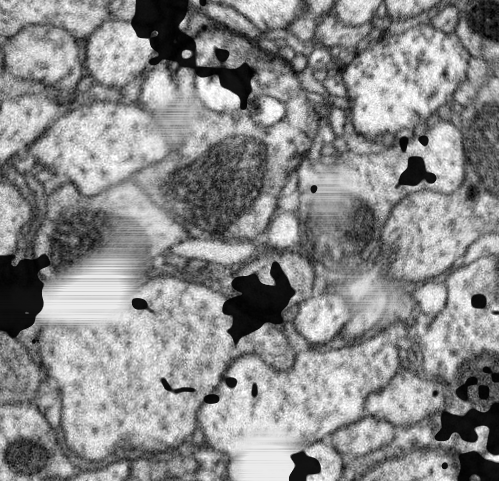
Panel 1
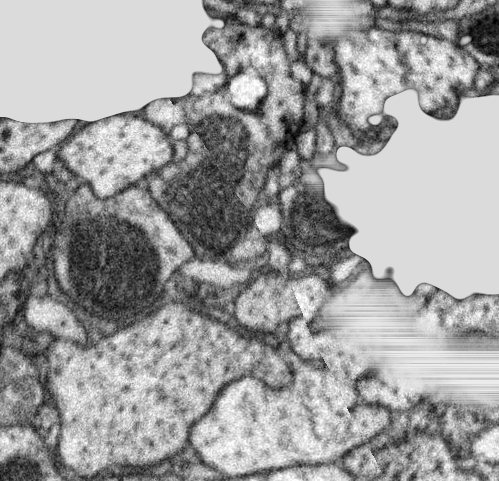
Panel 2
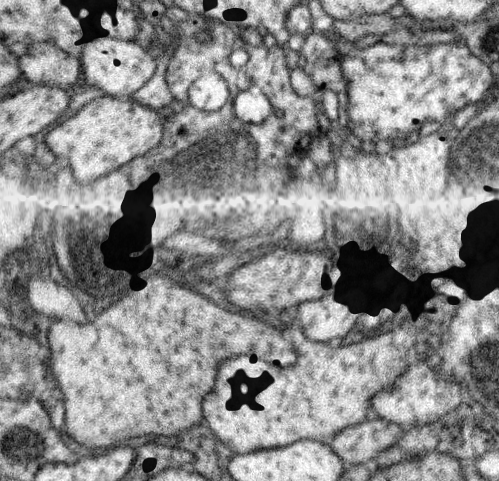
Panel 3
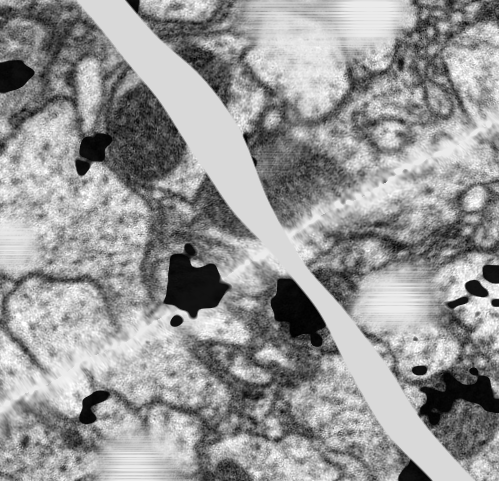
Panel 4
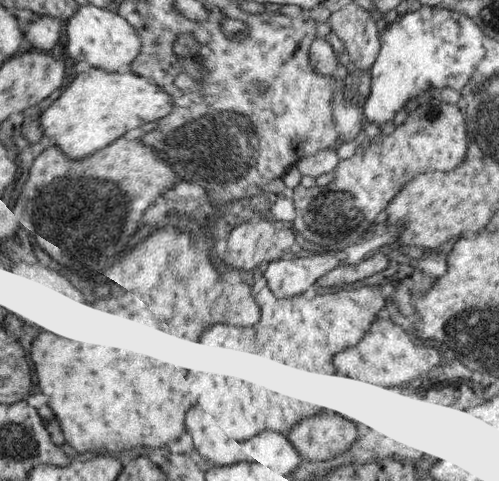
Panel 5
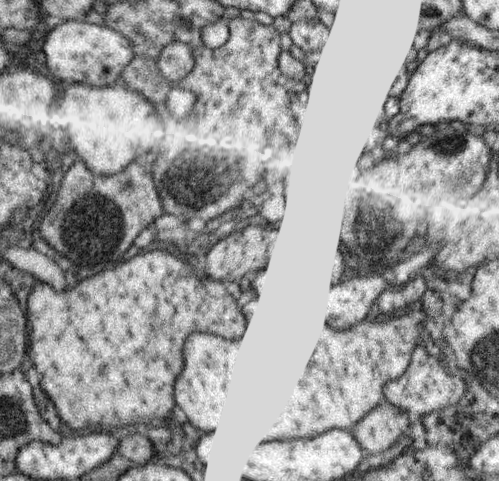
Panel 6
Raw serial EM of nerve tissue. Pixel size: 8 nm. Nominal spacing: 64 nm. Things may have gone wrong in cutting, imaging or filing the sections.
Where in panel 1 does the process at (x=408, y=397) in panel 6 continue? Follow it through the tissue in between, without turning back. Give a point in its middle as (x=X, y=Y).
(x=406, y=401)

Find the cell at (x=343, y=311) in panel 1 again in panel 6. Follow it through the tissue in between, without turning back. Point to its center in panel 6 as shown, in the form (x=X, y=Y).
(x=343, y=306)

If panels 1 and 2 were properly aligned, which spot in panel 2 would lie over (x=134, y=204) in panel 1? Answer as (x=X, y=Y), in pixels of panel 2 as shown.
(x=144, y=212)

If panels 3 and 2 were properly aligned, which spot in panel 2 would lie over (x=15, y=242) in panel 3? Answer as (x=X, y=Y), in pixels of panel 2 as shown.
(x=14, y=256)

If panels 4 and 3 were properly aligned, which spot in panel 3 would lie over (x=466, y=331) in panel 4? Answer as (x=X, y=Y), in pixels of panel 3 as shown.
(x=428, y=120)

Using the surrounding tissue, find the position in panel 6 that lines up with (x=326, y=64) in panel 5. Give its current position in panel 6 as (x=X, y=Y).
(x=286, y=72)

